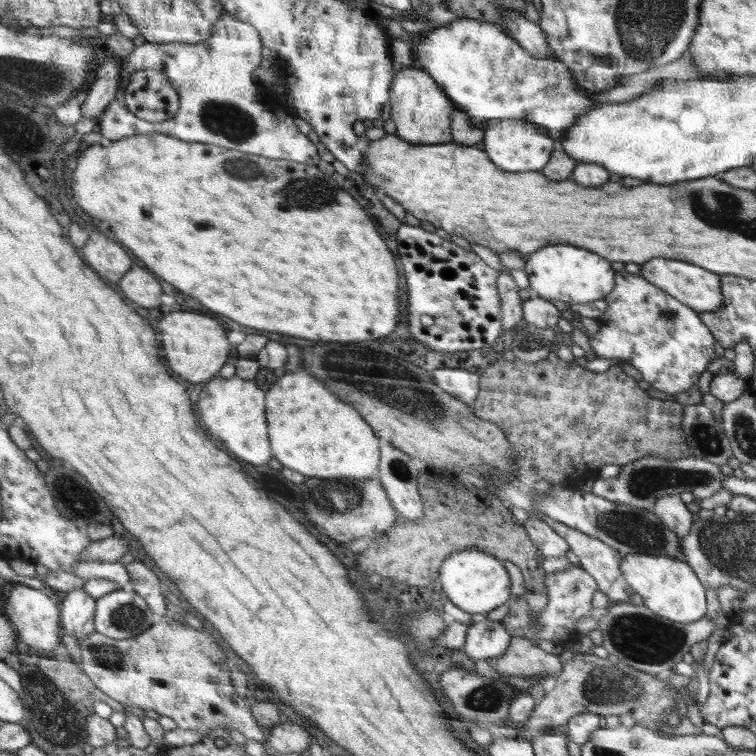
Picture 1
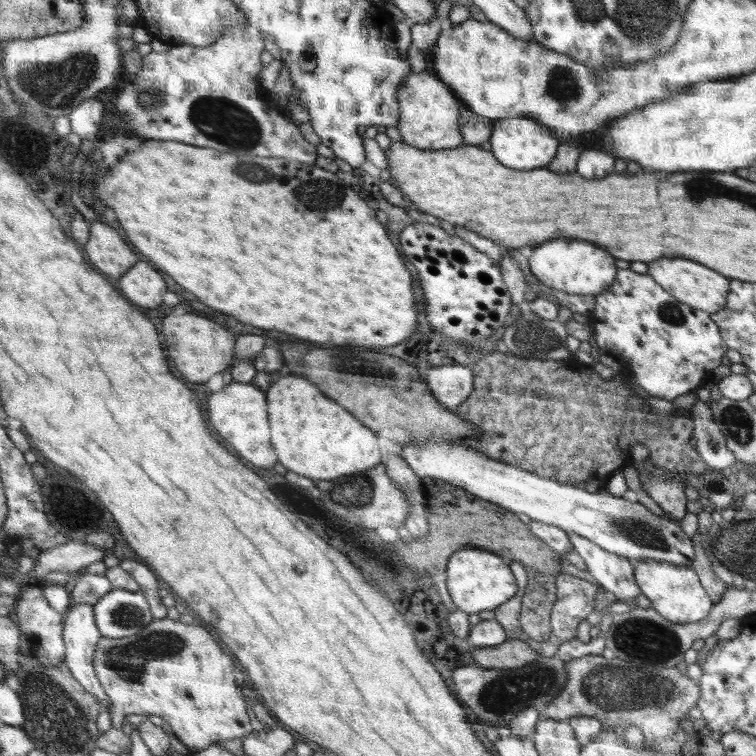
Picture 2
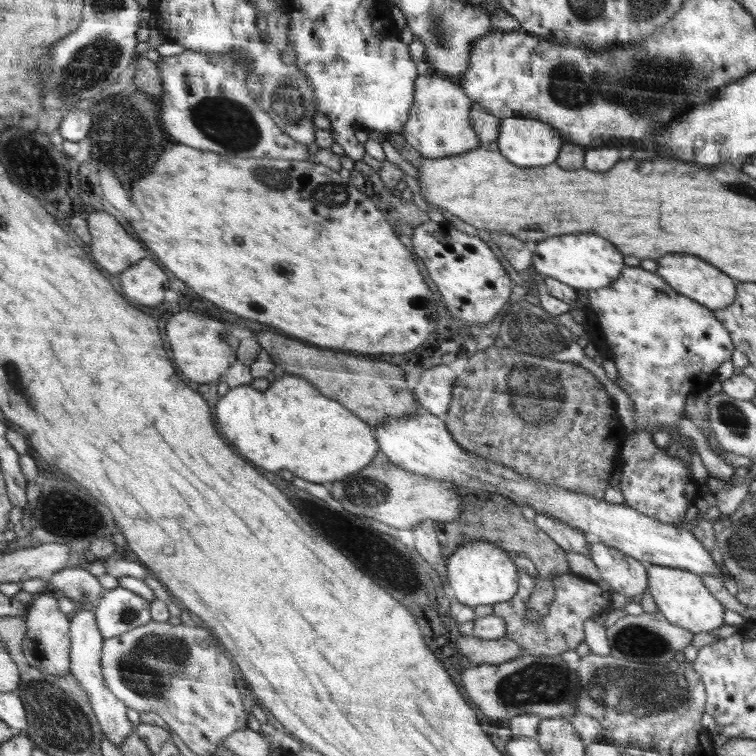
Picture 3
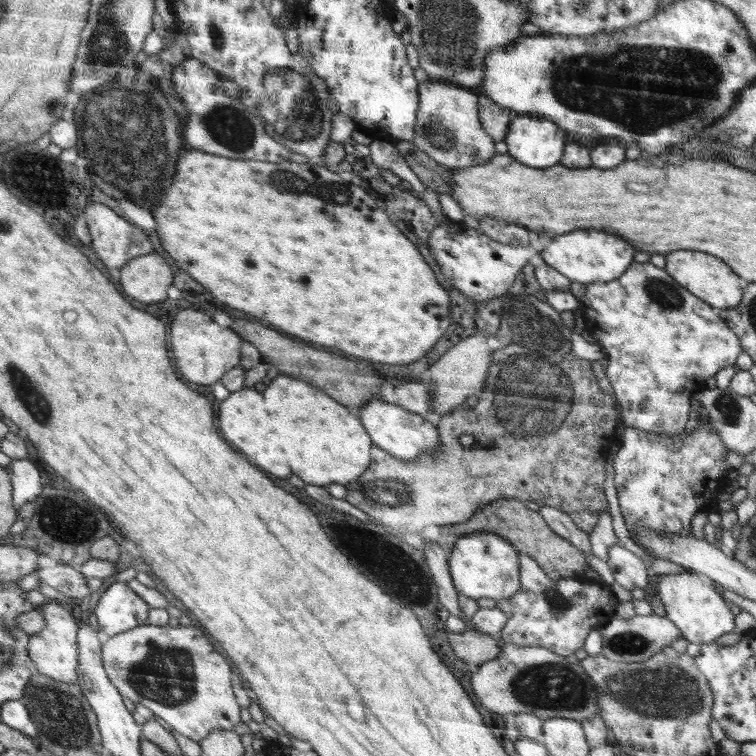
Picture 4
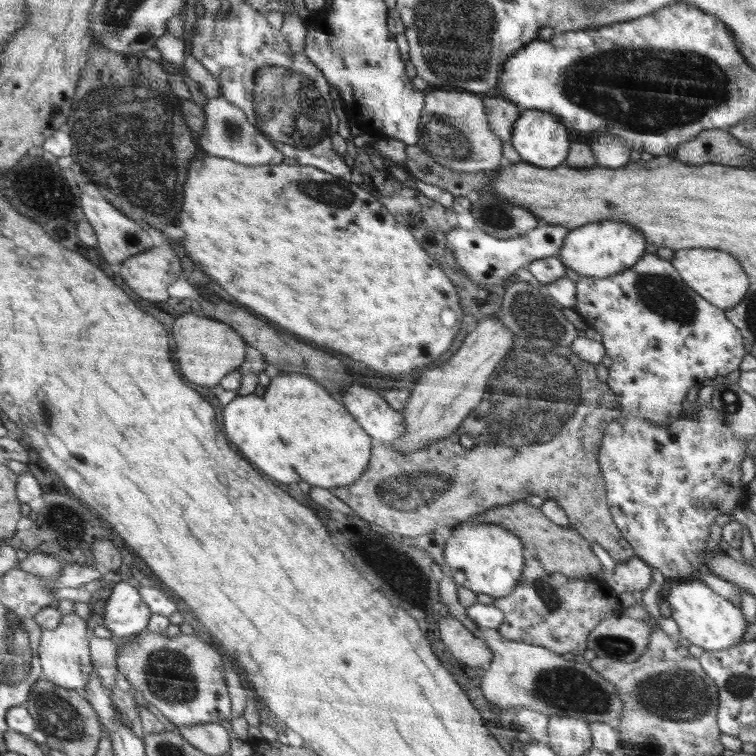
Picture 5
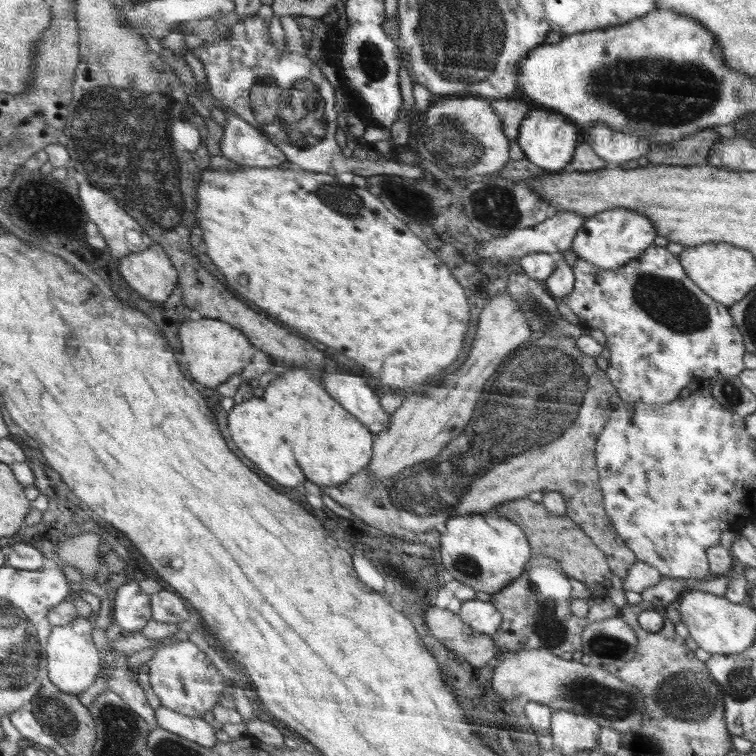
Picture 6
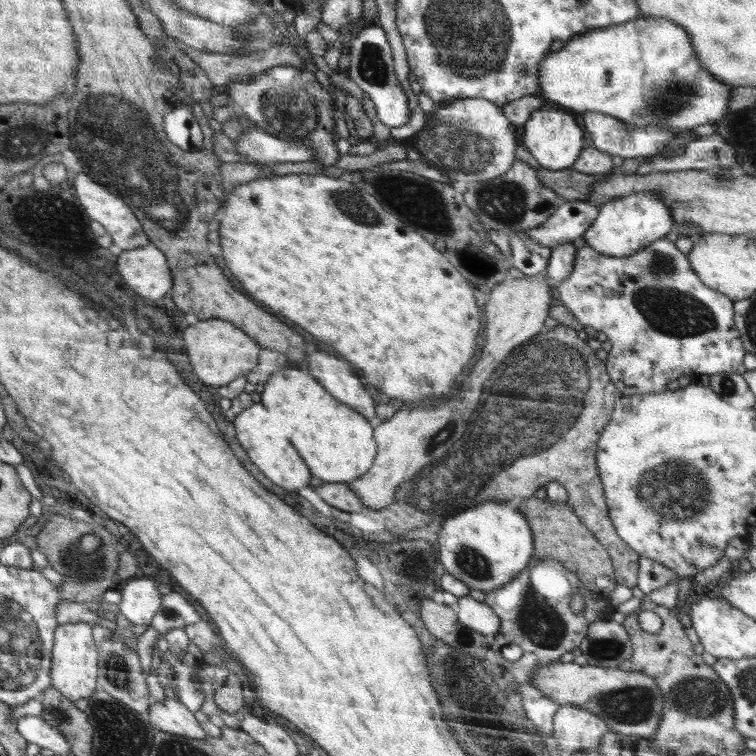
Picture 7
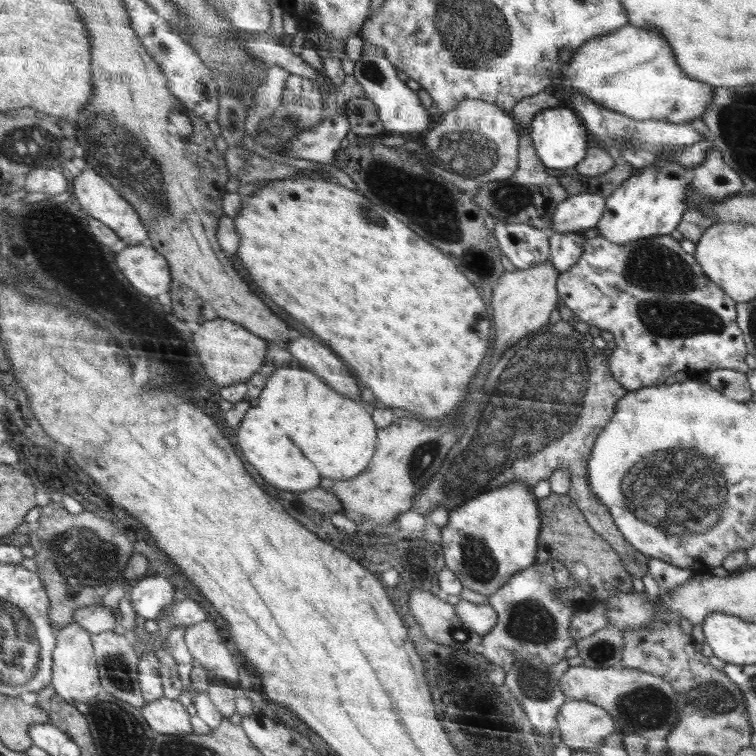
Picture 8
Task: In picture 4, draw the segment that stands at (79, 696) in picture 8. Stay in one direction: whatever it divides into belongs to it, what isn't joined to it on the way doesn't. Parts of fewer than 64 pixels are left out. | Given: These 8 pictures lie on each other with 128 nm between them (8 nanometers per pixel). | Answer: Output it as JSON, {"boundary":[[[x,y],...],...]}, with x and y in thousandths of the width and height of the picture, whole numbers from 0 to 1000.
{"boundary":[[[71,794],[60,798],[52,806],[60,820],[60,829],[38,841],[36,854],[38,870],[53,892],[63,893],[77,902],[103,902],[104,853],[101,844],[101,836],[104,836],[103,825],[98,823],[95,812],[79,799],[71,799]]]}

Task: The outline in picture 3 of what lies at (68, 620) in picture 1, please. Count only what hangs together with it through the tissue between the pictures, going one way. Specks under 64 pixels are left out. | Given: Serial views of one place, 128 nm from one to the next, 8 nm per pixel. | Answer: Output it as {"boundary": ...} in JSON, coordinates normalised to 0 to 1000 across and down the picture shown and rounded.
{"boundary":[[[101,804],[101,813],[94,820],[95,845],[94,854],[94,888],[106,907],[115,915],[120,934],[124,937],[127,948],[131,950],[136,967],[143,976],[157,991],[160,981],[177,970],[172,952],[167,947],[168,934],[161,930],[142,907],[135,888],[135,860],[136,849],[140,847],[131,835],[131,827],[126,821],[126,812],[114,806]]]}

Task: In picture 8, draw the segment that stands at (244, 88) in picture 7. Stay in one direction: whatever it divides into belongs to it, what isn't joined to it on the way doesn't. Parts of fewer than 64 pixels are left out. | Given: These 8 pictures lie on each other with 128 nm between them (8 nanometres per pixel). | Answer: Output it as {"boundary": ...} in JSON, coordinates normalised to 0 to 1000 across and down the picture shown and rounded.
{"boundary":[[[385,98],[377,108],[370,143],[393,157],[394,169],[407,172],[426,159],[426,123],[406,103]]]}

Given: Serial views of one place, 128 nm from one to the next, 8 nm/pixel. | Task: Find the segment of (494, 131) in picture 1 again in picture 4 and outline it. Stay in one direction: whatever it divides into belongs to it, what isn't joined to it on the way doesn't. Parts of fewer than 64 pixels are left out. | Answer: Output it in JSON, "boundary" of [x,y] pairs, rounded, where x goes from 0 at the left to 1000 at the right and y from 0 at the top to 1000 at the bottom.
{"boundary":[[[681,152],[667,181],[671,202],[704,222],[738,218],[746,198],[746,175],[729,157],[704,152]]]}

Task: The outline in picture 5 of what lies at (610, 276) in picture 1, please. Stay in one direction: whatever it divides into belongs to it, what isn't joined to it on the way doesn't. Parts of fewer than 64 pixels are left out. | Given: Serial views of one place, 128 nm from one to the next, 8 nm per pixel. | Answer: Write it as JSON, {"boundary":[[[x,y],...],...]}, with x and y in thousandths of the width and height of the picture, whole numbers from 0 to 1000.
{"boundary":[[[813,291],[782,294],[782,296],[755,304],[735,337],[747,354],[757,354],[767,365],[802,368],[839,352],[853,336],[852,317],[854,315],[847,310],[847,306],[832,296]]]}

